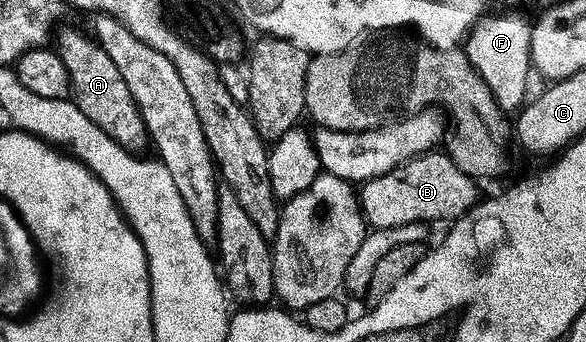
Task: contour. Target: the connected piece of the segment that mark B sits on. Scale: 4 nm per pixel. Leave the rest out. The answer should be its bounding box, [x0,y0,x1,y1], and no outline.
[359,152,478,230]

